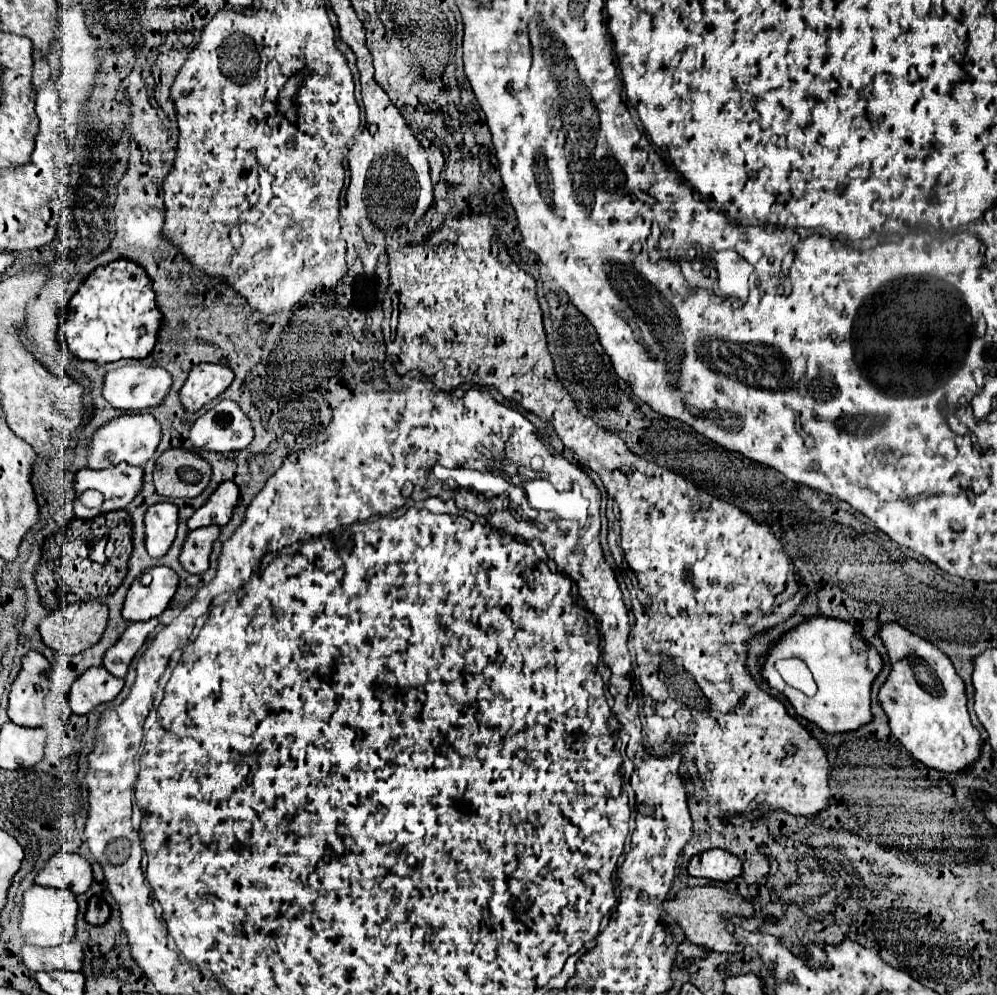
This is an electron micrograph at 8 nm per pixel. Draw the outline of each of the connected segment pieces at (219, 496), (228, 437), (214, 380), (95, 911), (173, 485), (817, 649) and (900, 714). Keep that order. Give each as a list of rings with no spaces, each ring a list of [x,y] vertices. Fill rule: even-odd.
[[[224,482],[218,486],[218,490],[208,498],[208,502],[198,508],[192,518],[188,520],[188,528],[196,530],[202,526],[226,526],[232,518],[234,508],[238,506],[240,500],[240,490],[234,482]]]
[[[222,400],[202,414],[190,428],[190,442],[198,450],[244,450],[254,440],[250,418],[232,400]]]
[[[198,364],[180,390],[180,400],[188,412],[200,410],[210,400],[218,398],[234,380],[234,372],[220,364]]]
[[[92,896],[88,902],[88,912],[86,912],[86,920],[94,926],[104,924],[110,918],[110,906],[106,904],[106,900],[102,900],[100,896]]]
[[[172,448],[158,456],[154,470],[156,492],[168,500],[196,498],[212,480],[212,466],[192,450]]]
[[[818,616],[808,622],[802,622],[796,630],[788,632],[786,636],[782,636],[780,642],[774,644],[770,656],[764,664],[762,676],[770,688],[788,696],[788,700],[796,708],[798,716],[816,724],[824,732],[842,734],[842,732],[854,732],[860,726],[872,722],[874,716],[870,710],[870,690],[872,690],[872,682],[882,672],[882,668],[884,668],[882,656],[862,640],[856,626],[844,624],[842,620]],[[782,658],[798,658],[798,660],[806,662],[806,666],[812,670],[812,676],[818,684],[818,692],[812,698],[790,688],[780,678],[778,670],[774,668],[774,662],[778,662]]]
[[[888,624],[880,632],[892,662],[890,678],[880,688],[878,700],[890,718],[892,734],[902,746],[924,766],[944,774],[968,772],[980,758],[980,732],[972,726],[966,708],[964,680],[954,672],[952,662],[944,652],[932,648],[920,636],[912,636],[898,624]]]

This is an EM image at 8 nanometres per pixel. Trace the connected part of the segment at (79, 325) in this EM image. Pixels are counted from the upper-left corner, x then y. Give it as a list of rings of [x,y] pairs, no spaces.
[[[128,258],[114,260],[106,266],[98,266],[74,296],[74,310],[70,308],[60,326],[60,340],[68,344],[74,356],[80,360],[92,360],[98,364],[116,362],[120,358],[142,360],[146,358],[158,340],[162,324],[162,312],[156,306],[152,280],[136,262]]]

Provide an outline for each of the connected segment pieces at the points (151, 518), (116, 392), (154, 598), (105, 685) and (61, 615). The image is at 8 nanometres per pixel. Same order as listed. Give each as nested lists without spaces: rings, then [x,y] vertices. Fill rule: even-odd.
[[[160,502],[146,512],[146,548],[152,558],[168,554],[178,528],[178,506],[172,502]]]
[[[124,366],[106,374],[104,398],[120,410],[144,410],[160,406],[172,388],[172,376],[164,368]]]
[[[166,566],[152,568],[152,582],[146,586],[136,580],[126,596],[122,616],[130,622],[150,620],[160,616],[172,602],[180,580],[178,574]]]
[[[88,668],[70,690],[70,706],[76,714],[88,714],[96,706],[114,700],[124,688],[124,680],[112,676],[106,668]]]
[[[88,600],[88,602],[68,604],[66,608],[50,612],[40,622],[40,634],[48,648],[54,648],[56,652],[66,654],[66,656],[74,656],[74,654],[80,654],[82,650],[94,646],[102,638],[106,624],[108,624],[108,606],[102,602],[96,602],[96,600]]]

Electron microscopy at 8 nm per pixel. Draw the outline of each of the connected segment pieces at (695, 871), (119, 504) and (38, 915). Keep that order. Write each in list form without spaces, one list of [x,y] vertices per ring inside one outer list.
[[[708,850],[690,860],[688,874],[718,882],[730,882],[742,876],[742,862],[726,850]]]
[[[126,462],[110,466],[106,470],[90,470],[84,468],[76,474],[74,490],[80,496],[84,490],[98,490],[104,494],[104,504],[100,508],[74,506],[76,518],[90,520],[102,512],[124,510],[142,490],[144,486],[144,470],[138,466],[130,466]]]
[[[34,884],[24,894],[20,930],[22,930],[24,938],[30,944],[36,944],[36,946],[58,946],[58,944],[70,942],[74,938],[76,914],[78,914],[78,902],[76,902],[76,896],[72,892]]]

